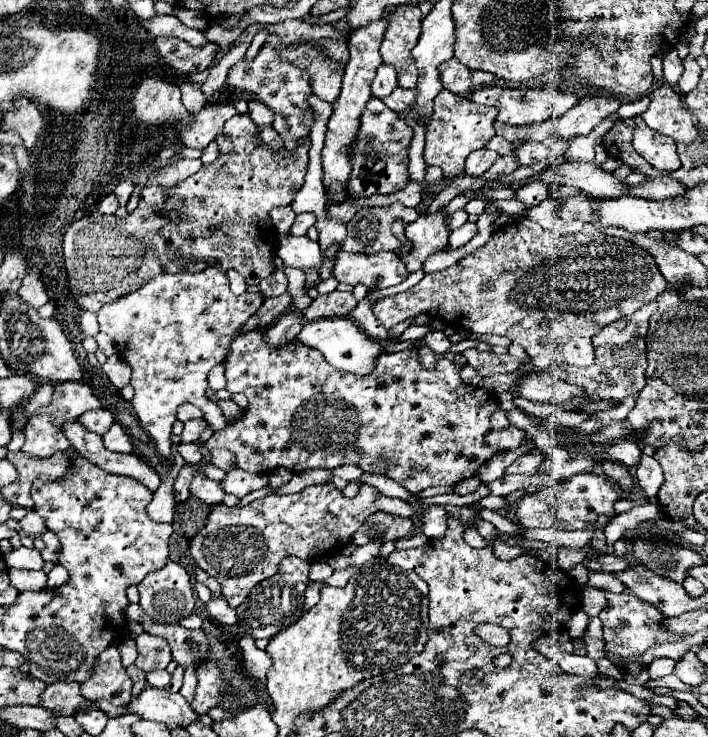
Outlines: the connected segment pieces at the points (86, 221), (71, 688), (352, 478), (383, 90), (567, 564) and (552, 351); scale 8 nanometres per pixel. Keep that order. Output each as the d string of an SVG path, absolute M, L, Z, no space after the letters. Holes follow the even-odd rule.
M243 114L233 116L225 124L223 134L227 134L233 140L233 152L227 156L219 156L211 164L203 164L197 174L177 182L173 186L173 196L166 196L159 185L149 184L156 183L156 177L162 169L151 173L147 186L140 194L139 205L133 212L137 214L137 218L117 218L103 214L93 216L91 210L87 210L81 222L73 222L73 226L69 226L69 242L61 246L61 254L65 260L63 268L67 274L71 296L83 310L97 312L103 304L137 290L153 276L163 272L201 272L207 264L217 264L223 272L227 272L229 268L239 270L243 276L249 278L249 284L253 286L275 270L273 256L277 248L277 230L271 226L269 208L289 204L293 200L293 190L301 188L307 172L309 140L303 140L293 154L287 154L285 150L269 152L259 138L259 128L253 124L249 116ZM167 210L177 210L181 216L185 216L185 220L181 224L171 224L165 218ZM209 226L215 226L217 232L211 234Z
M55 682L53 686L47 686L45 694L41 696L41 706L51 708L55 712L63 712L63 714L75 714L81 702L85 700L81 698L77 682L71 682L71 684Z
M341 466L333 470L335 476L341 476L343 480L349 480L349 482L359 482L363 470L359 466Z
M381 64L377 68L375 80L371 82L373 96L387 98L395 88L397 88L397 72L395 72L395 68L393 66L387 66L387 64Z
M559 547L558 550L559 555L557 563L559 565L556 566L559 566L563 572L571 570L576 564L583 562L586 557L586 553L582 550L573 551L564 547Z
M523 216L497 228L489 242L479 248L479 254L469 254L461 262L423 276L423 280L407 292L383 298L373 304L373 314L387 328L415 318L419 314L433 316L455 330L475 334L503 334L521 344L531 356L535 368L551 364L591 366L593 346L591 338L603 326L631 316L641 306L655 302L667 288L667 280L659 272L653 256L629 240L607 236L593 224L585 224L577 234L555 234L545 230L535 220Z

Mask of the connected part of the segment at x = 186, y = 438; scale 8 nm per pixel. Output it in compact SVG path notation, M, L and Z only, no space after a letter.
M189 420L189 422L185 422L183 434L181 434L181 442L197 442L205 428L207 428L205 420Z

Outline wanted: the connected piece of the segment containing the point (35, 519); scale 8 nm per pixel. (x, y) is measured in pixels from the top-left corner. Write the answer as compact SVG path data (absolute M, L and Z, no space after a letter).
M29 510L19 524L21 524L21 528L23 528L23 532L25 532L27 536L37 536L37 534L47 532L45 520L37 514L37 510Z

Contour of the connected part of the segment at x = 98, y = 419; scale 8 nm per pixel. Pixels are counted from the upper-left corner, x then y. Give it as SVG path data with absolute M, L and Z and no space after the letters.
M101 408L101 410L89 410L85 414L81 414L79 422L87 428L87 430L93 430L93 432L99 432L99 434L105 434L109 430L109 426L113 424L113 416L107 408Z

